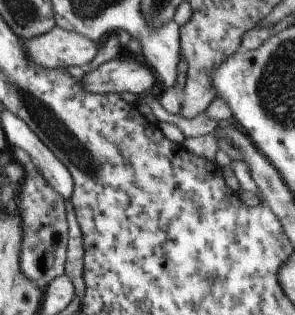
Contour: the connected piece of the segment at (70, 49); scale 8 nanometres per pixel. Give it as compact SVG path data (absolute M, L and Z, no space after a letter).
M58 26L38 37L24 39L28 59L44 69L66 70L73 65L86 68L96 57L99 46L84 35Z

